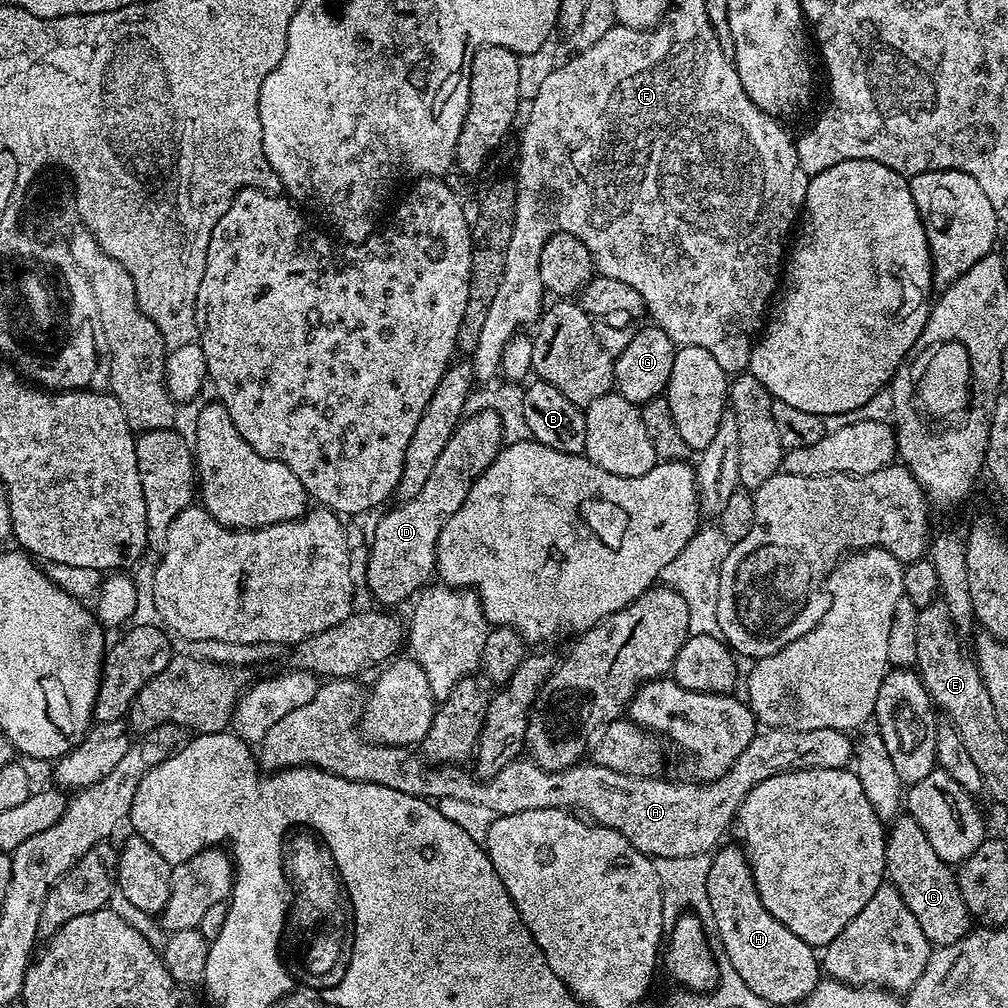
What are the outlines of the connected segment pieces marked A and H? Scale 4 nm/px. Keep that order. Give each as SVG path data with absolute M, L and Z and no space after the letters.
M352 678L325 679L306 706L298 706L294 714L286 714L286 718L270 726L266 738L258 742L261 769L271 774L281 772L283 768L311 766L347 780L386 786L390 790L402 790L402 794L431 798L436 802L462 799L478 803L488 806L496 816L562 808L565 812L583 814L591 823L622 834L626 842L649 858L686 858L703 852L711 853L725 839L724 831L733 827L736 812L751 788L783 772L843 768L854 756L854 740L848 732L833 728L790 730L765 727L757 731L750 746L738 754L738 762L734 762L722 778L707 782L675 784L665 778L622 774L595 762L581 762L572 768L551 772L542 770L542 766L527 758L512 760L502 766L498 774L487 777L485 782L471 771L463 772L463 767L429 766L419 755L411 756L408 748L373 744L363 739L360 713L366 692L356 683Z
M735 843L727 844L715 849L706 882L707 911L712 912L712 924L716 927L717 938L720 939L719 947L730 958L730 966L734 966L738 978L742 978L742 982L746 982L746 986L750 986L750 990L754 990L754 994L758 994L758 998L762 998L765 1005L799 1005L820 985L822 979L822 965L817 949L802 942L798 934L786 930L786 926L782 926L782 922L778 922L778 918L774 918L774 914L770 914L766 906L762 906L762 898L758 898L758 886L752 877L748 860L744 857L743 848Z

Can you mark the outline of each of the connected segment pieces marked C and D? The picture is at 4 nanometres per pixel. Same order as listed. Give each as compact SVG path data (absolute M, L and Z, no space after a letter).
M901 814L891 821L885 839L884 858L889 881L897 888L931 945L953 944L970 931L974 921L966 910L966 902L962 902L956 872L951 865L942 862L927 841L922 826L918 826L912 816Z
M485 408L476 412L478 413L465 417L459 427L453 429L450 441L443 447L422 490L414 498L401 501L398 507L386 513L374 530L373 540L369 545L367 582L372 597L380 604L384 603L381 605L392 606L388 604L396 604L410 595L413 597L430 580L428 578L435 573L437 538L441 534L445 520L452 517L461 508L473 482L489 468L490 462L504 446L504 428L498 414Z

